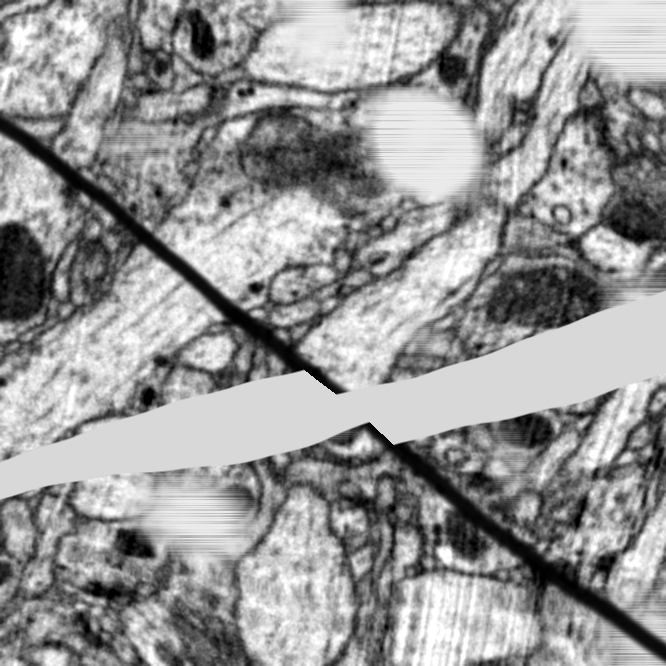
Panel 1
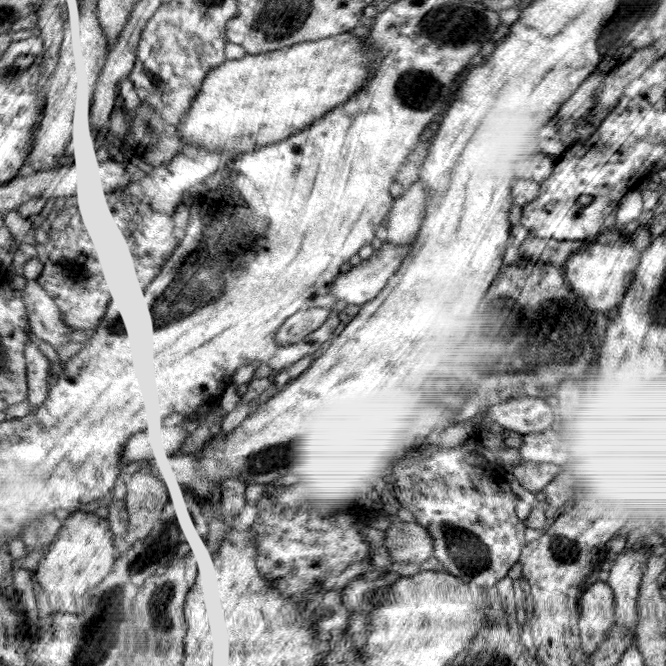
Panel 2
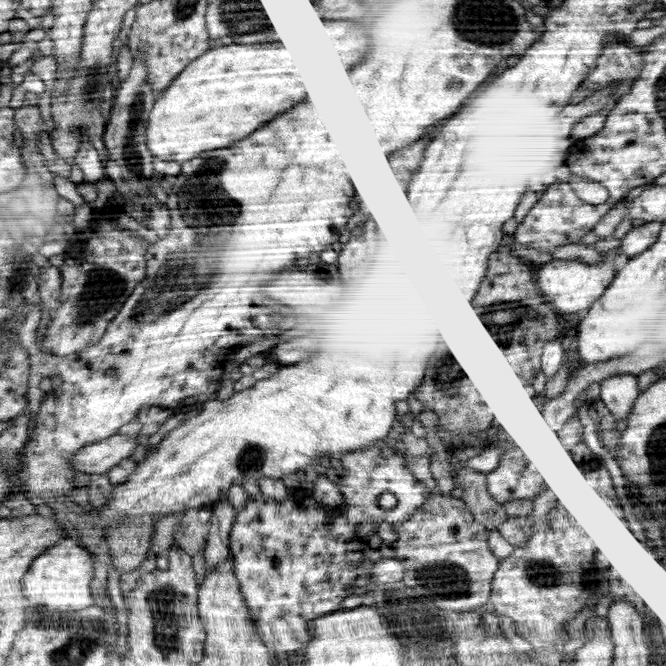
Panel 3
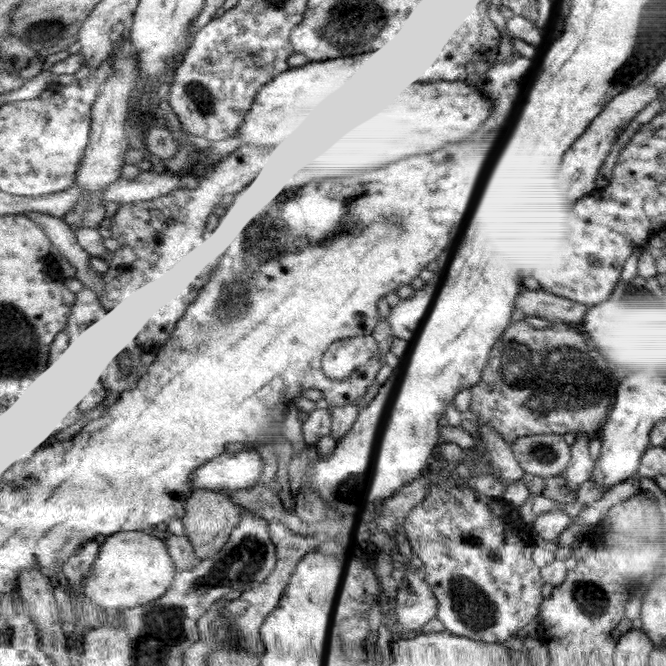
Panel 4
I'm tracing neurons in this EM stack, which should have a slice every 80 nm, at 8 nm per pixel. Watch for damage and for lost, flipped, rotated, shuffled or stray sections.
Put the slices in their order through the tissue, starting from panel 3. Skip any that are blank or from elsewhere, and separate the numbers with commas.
3, 2, 4, 1

